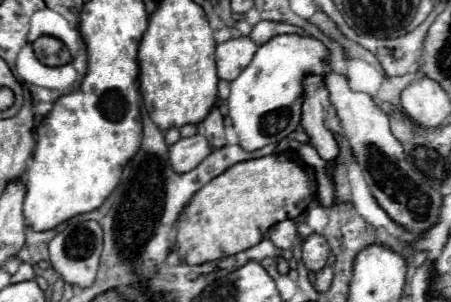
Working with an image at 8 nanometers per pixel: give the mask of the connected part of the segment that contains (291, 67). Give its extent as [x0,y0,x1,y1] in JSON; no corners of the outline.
[228,34,330,150]

